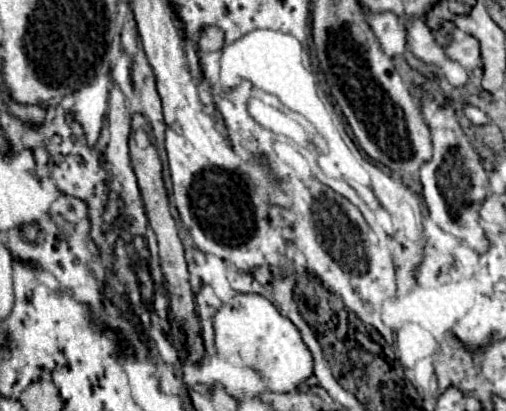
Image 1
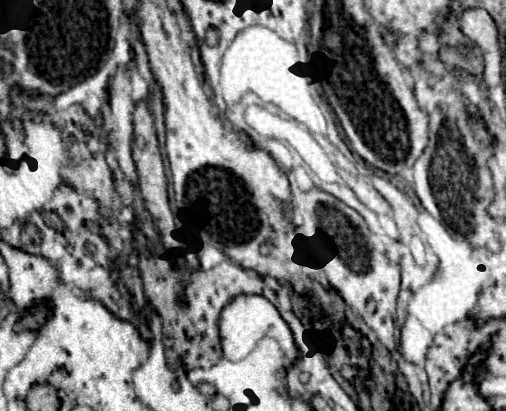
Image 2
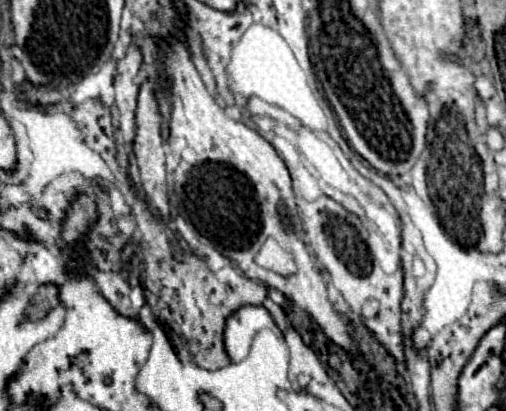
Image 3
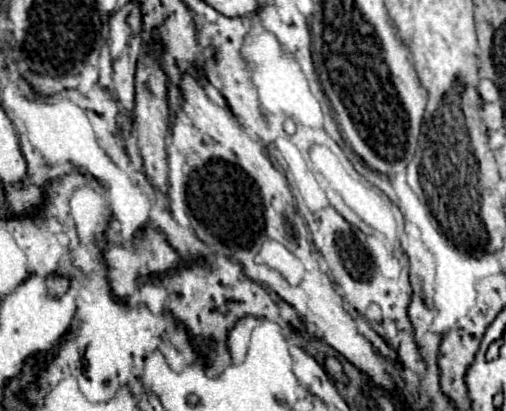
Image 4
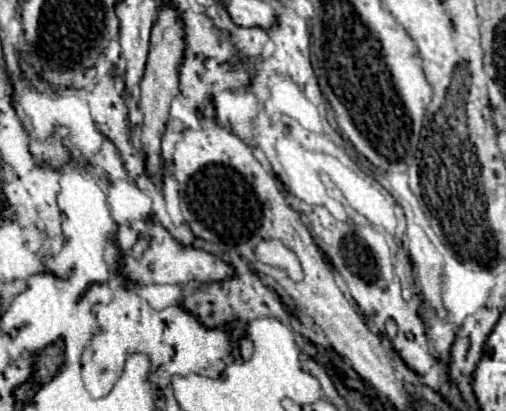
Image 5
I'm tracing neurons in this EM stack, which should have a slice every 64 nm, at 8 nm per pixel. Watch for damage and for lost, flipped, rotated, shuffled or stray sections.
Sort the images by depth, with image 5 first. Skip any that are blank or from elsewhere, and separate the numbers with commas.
5, 4, 3, 2, 1

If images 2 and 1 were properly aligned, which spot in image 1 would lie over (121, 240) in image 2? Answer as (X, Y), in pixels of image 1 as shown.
(120, 240)

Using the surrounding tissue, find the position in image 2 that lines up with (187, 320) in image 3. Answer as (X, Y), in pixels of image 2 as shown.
(188, 317)

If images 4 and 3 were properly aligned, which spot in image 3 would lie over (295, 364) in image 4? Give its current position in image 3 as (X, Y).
(296, 363)

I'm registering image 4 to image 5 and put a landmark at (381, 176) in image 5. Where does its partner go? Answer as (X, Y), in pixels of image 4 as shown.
(379, 177)

